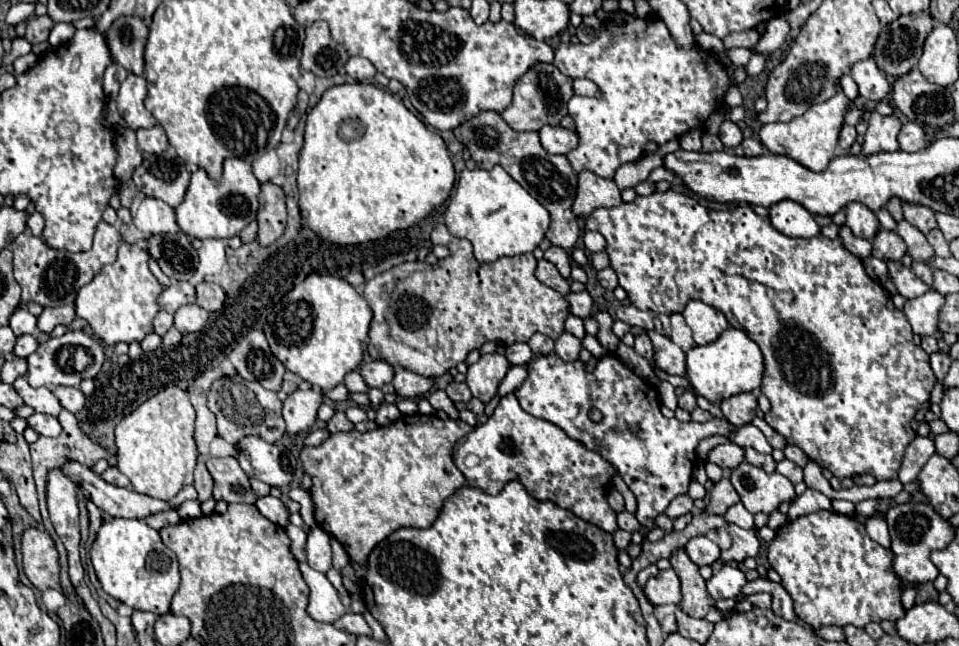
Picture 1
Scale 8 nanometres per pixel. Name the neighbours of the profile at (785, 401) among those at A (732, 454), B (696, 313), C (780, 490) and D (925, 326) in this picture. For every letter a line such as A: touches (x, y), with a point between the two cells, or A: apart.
A: apart
B: touches (707, 304)
C: apart
D: touches (908, 321)

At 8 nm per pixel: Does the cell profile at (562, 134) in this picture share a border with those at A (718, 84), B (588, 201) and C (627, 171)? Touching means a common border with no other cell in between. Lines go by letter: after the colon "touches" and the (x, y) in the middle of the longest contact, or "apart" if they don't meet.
A: touches (576, 145)
B: apart
C: apart

